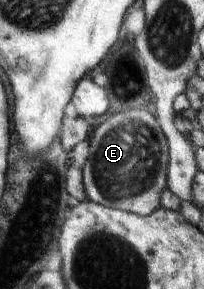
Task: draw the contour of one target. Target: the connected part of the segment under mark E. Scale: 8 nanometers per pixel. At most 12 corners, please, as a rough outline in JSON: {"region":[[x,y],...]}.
{"region":[[145,108],[91,130],[85,194],[145,216],[160,207],[168,140]]}

